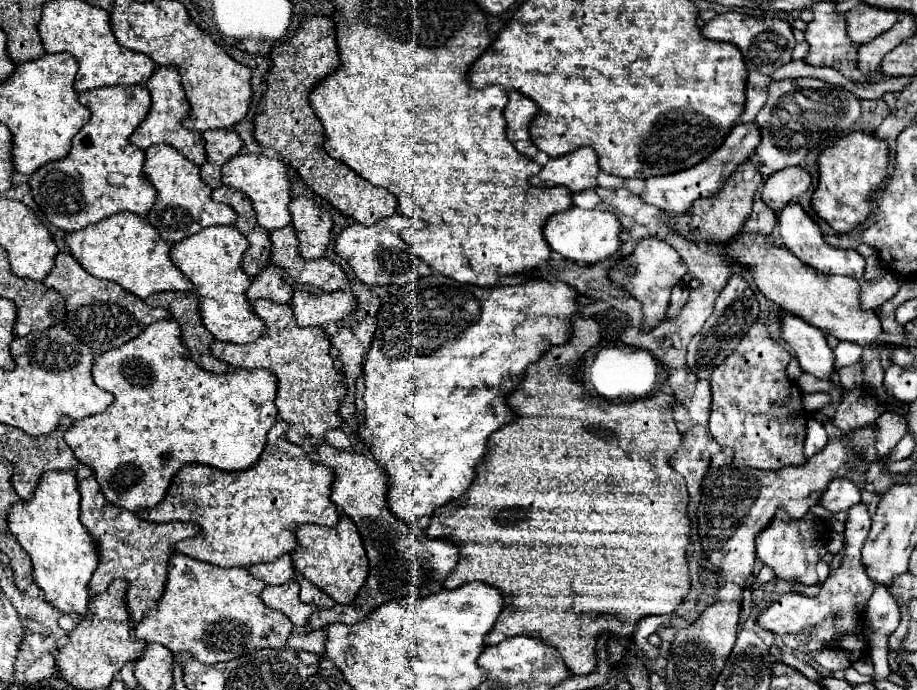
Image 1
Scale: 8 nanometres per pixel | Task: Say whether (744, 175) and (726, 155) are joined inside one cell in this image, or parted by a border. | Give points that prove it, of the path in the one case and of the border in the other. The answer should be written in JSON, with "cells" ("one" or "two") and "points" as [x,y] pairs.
{"cells":"two","points":[[688,212],[695,200],[717,196],[725,182],[733,175],[733,172],[741,164],[755,157]]}

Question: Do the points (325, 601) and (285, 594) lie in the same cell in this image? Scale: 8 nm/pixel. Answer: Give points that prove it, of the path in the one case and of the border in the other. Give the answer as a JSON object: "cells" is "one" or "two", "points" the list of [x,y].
{"cells":"two","points":[[296,581],[299,583],[300,586],[299,598],[301,599],[301,602],[304,602],[305,604],[315,604],[315,606],[318,606],[318,609]]}

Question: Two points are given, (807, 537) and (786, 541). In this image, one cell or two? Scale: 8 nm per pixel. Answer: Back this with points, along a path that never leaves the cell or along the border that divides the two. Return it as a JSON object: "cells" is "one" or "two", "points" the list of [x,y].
{"cells":"one","points":[[796,545]]}

